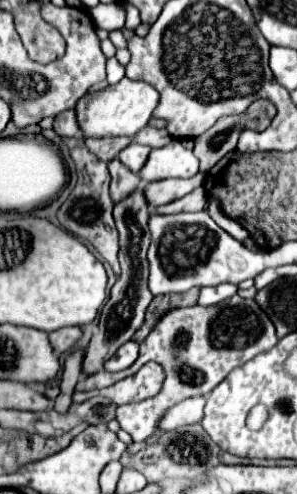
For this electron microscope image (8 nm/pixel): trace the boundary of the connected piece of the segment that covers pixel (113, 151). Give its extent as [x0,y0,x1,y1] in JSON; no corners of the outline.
[85,137,131,163]

